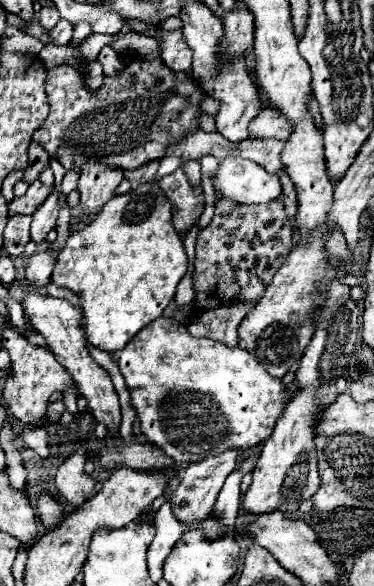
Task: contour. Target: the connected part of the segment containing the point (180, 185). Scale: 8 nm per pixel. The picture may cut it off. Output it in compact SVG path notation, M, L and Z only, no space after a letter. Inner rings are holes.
M176 169L174 173L166 175L160 181L160 187L166 193L166 197L174 203L176 229L180 233L186 233L194 225L194 221L202 215L204 209L202 189L192 189L182 169Z

